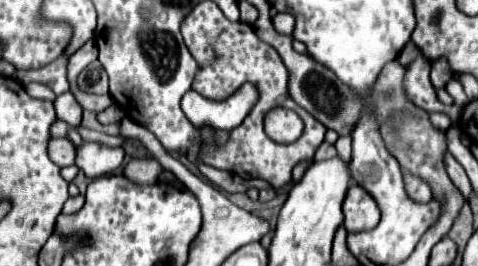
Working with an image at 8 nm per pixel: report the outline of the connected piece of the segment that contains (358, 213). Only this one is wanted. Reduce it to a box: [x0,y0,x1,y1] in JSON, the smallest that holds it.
[343,185,379,233]

